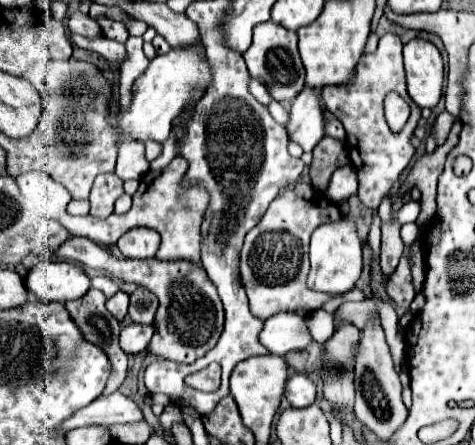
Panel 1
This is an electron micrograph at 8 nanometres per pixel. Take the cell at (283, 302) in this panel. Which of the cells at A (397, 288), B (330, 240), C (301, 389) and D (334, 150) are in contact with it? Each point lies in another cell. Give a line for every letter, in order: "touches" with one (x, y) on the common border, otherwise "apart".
A: apart
B: touches (309, 259)
C: apart
D: touches (314, 188)

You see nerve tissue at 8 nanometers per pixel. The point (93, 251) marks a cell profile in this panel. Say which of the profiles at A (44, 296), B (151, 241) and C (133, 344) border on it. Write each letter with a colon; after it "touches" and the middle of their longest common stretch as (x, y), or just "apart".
A: touches (71, 262)
B: touches (136, 258)
C: touches (150, 339)

